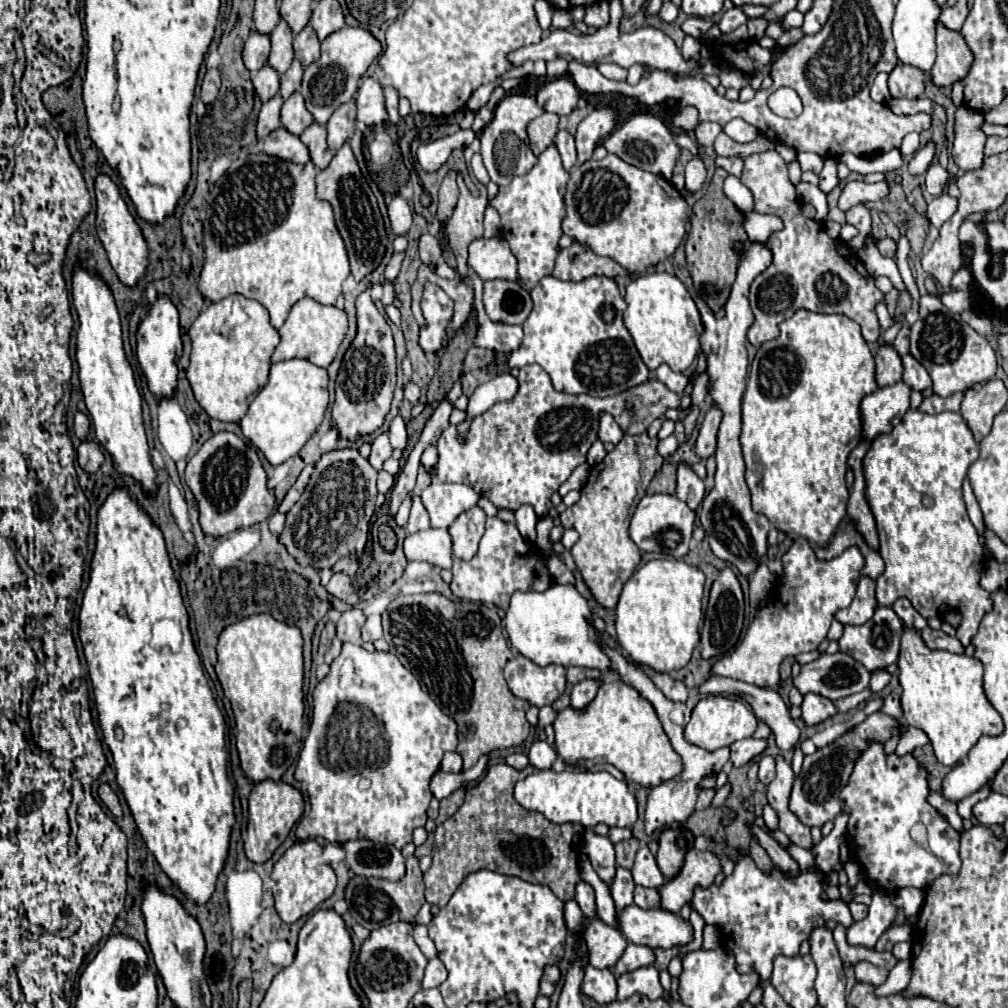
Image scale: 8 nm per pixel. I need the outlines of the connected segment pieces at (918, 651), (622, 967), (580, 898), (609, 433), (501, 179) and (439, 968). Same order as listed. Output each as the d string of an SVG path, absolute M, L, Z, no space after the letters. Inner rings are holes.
M903 626L899 652L899 684L903 688L901 708L909 726L921 728L935 750L935 756L945 766L955 766L985 734L997 736L1003 732L999 712L989 704L983 690L983 666L973 656L953 656L945 650L925 646L915 628Z
M629 944L627 950L623 952L623 956L619 958L619 962L615 964L613 972L615 972L615 976L621 976L625 972L633 972L637 968L651 966L653 962L655 962L655 954L653 954L651 948L637 946L637 944Z
M587 882L577 884L577 892L575 892L575 900L583 910L583 916L587 916L589 920L597 918L597 908L595 908L595 892Z
M601 412L601 414L599 414L599 438L601 438L603 442L619 444L619 442L621 442L621 436L623 436L623 430L621 430L619 424L613 420L613 416L607 414L607 412Z
M511 92L497 104L493 120L483 128L483 132L479 136L481 138L483 164L485 164L491 180L497 186L507 186L515 176L523 176L535 166L537 156L529 148L527 124L533 118L541 116L543 112L545 110L537 104L535 96L527 96L527 94L521 94L521 92Z
M439 958L429 960L425 968L425 978L423 978L423 988L437 988L447 980L447 968Z

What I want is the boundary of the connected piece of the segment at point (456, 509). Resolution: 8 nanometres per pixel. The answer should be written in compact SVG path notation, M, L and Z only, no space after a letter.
M433 480L421 494L433 528L449 528L455 518L473 508L477 500L479 496L467 484L447 484L439 480Z

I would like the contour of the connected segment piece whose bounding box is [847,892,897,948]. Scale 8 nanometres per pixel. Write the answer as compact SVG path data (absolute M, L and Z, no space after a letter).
M881 892L873 894L873 902L869 906L869 916L855 922L853 928L847 930L847 942L853 946L865 946L873 948L875 942L883 932L889 930L889 926L895 922L897 908L889 904L889 898Z

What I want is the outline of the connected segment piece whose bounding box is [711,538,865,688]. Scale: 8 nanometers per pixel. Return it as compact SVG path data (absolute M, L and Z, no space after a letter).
M795 538L791 548L781 556L781 564L783 584L777 588L775 600L771 594L767 604L759 608L749 624L743 642L731 652L731 656L717 660L711 674L743 680L761 688L775 688L781 662L787 656L817 650L827 636L835 612L851 604L865 558L857 546L851 546L831 560L819 560L805 538Z

